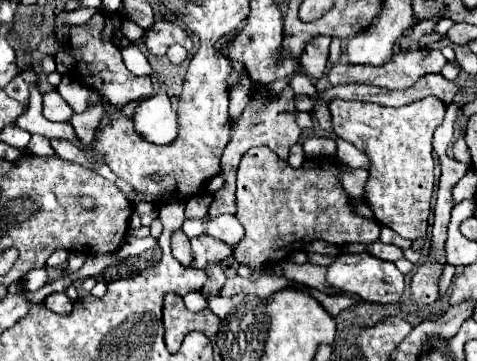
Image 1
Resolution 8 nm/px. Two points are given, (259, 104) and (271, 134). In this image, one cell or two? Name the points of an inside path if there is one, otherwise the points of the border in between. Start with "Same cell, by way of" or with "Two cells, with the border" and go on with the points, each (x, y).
Same cell, by way of (271, 132)

